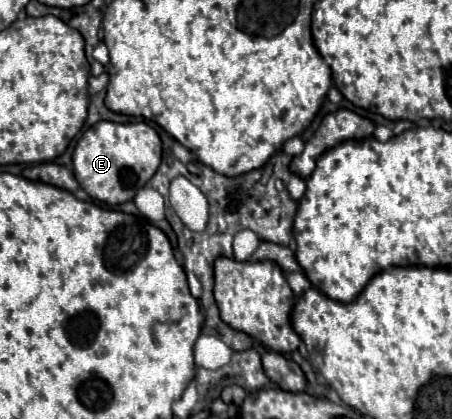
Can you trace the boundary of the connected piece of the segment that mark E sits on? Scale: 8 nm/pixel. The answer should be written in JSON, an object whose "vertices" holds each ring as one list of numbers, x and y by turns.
{"vertices":[[98,121,78,139,72,155,74,177,80,187,98,201,118,205,134,199,134,193,146,185,156,173,162,159,162,143,158,133,146,123,114,123]]}

